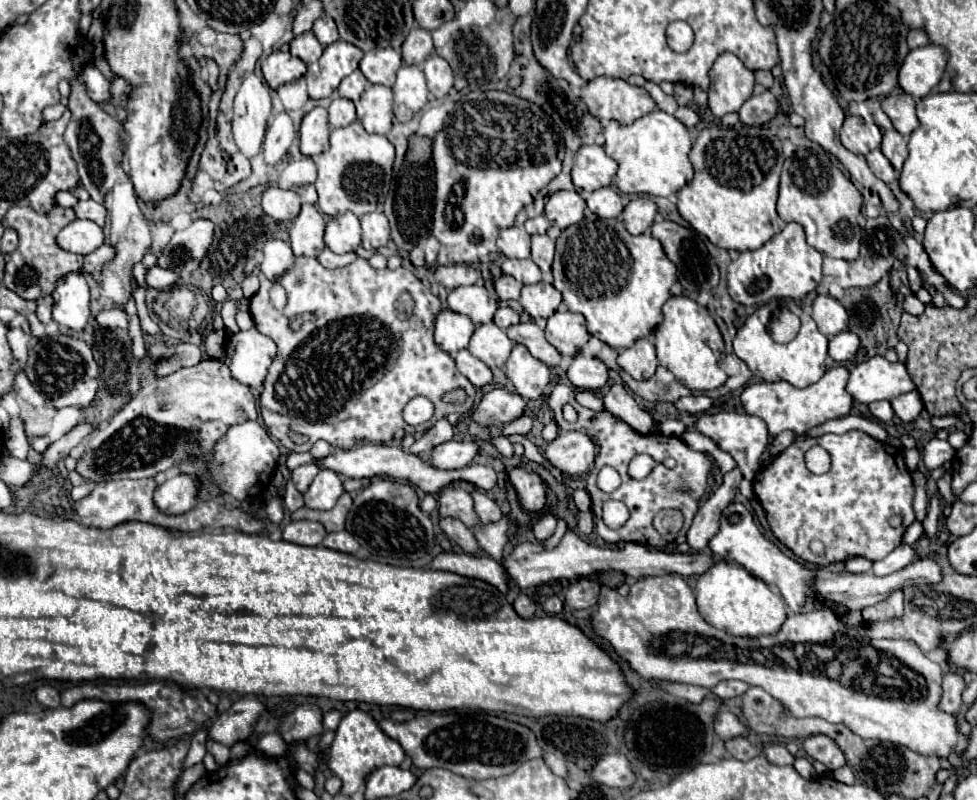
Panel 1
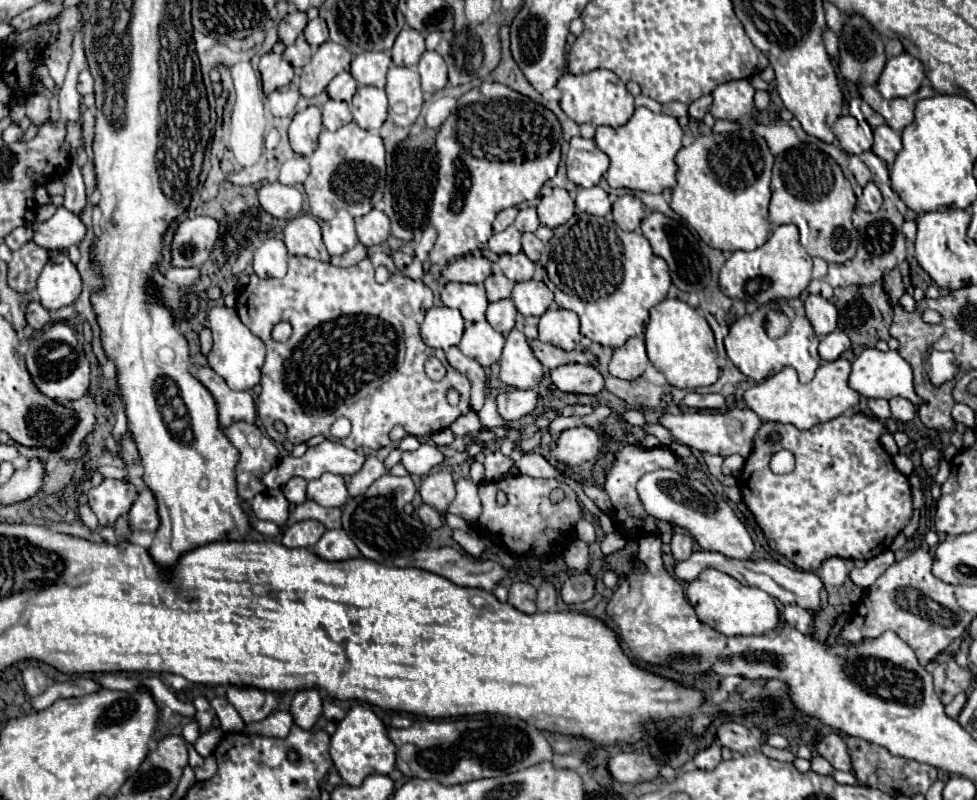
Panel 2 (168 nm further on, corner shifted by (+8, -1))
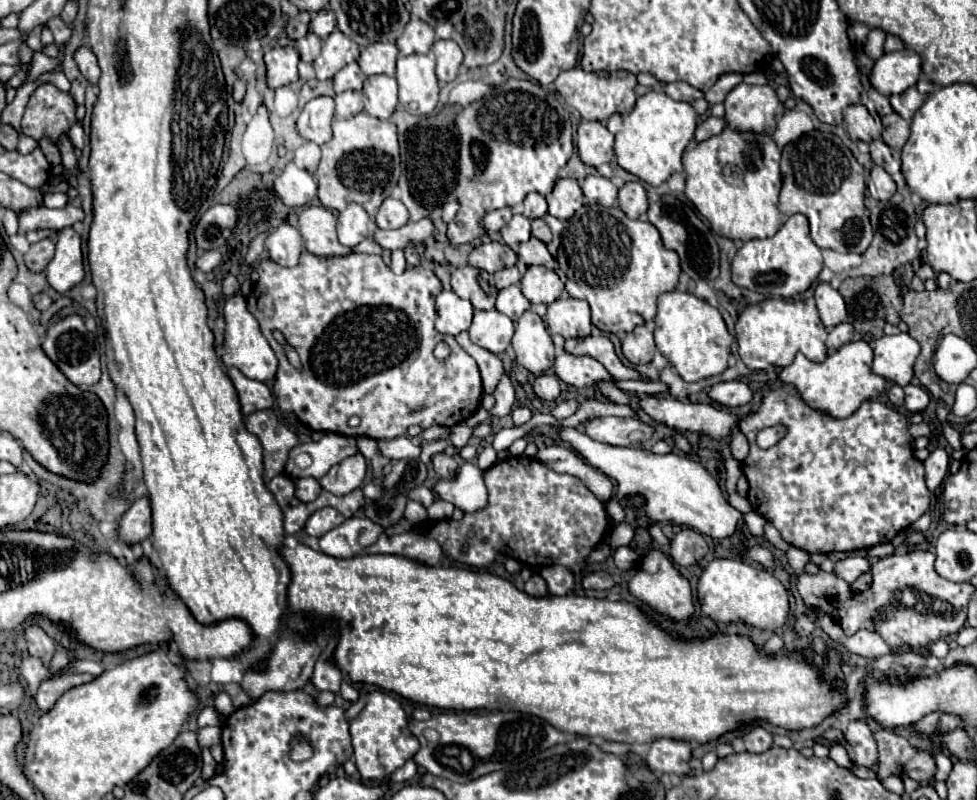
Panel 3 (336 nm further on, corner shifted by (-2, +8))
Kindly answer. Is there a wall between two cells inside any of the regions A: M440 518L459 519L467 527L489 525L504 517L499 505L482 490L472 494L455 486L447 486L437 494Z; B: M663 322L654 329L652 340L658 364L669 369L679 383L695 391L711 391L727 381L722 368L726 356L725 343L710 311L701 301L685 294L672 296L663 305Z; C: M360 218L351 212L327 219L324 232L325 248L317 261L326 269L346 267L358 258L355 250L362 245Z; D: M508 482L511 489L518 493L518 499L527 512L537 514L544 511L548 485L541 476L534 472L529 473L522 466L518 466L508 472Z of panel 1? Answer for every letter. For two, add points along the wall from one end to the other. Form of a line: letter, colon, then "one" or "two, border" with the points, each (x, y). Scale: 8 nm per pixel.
A: two, border (472, 494), (473, 510), (482, 523)
B: one
C: two, border (326, 247), (338, 253), (354, 252)
D: one

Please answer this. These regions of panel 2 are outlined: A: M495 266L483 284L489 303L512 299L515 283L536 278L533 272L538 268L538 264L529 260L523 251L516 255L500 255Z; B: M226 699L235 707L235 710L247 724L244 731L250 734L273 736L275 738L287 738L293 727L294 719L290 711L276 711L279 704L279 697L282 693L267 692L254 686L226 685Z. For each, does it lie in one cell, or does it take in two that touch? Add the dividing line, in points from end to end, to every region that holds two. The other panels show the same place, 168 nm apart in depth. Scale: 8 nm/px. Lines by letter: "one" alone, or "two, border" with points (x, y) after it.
A: two, border (496, 267), (505, 275), (514, 283)
B: two, border (275, 711), (273, 710), (263, 719), (247, 725)

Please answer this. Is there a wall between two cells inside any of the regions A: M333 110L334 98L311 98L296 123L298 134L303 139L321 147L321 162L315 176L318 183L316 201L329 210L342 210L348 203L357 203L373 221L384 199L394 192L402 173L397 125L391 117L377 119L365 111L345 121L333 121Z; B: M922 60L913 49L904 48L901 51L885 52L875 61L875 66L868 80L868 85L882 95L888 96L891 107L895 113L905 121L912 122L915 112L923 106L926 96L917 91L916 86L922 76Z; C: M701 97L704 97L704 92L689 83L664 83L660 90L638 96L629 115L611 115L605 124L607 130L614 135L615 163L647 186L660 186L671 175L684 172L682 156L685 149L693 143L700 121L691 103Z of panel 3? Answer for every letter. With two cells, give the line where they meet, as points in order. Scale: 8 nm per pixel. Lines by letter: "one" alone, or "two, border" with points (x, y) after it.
A: two, border (333, 121), (331, 123), (331, 138), (320, 145)
B: two, border (915, 87), (910, 86), (900, 93), (893, 93), (888, 96)
C: two, border (660, 89), (675, 100), (683, 100), (690, 104)

